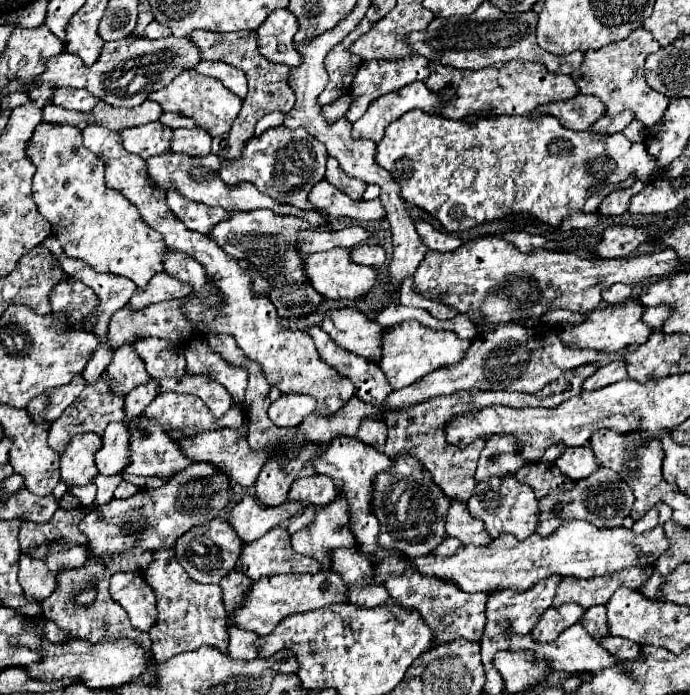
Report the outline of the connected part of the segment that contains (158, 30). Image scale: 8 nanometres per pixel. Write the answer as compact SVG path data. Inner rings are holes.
M152 21L144 31L144 37L148 37L148 39L162 39L162 37L170 37L170 35L172 35L170 27L166 27L158 21Z

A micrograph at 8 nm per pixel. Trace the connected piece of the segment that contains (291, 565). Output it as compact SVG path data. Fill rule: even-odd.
M274 527L264 537L242 547L240 553L242 571L250 579L280 573L318 573L320 563L294 553L290 547L290 533L286 529Z

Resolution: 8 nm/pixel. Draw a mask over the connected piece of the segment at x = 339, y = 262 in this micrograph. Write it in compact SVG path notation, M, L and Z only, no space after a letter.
M330 249L330 251L322 251L322 253L314 253L304 257L304 273L308 283L322 295L328 299L350 299L354 301L356 297L364 295L368 289L372 289L376 285L376 271L372 267L362 267L354 261L350 261L350 249Z

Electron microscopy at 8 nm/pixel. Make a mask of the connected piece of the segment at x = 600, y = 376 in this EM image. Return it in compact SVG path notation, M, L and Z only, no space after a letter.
M614 361L610 365L604 365L602 369L598 369L592 377L588 377L584 381L584 391L592 391L592 389L612 385L616 381L622 381L626 375L628 375L626 373L626 363L624 361Z

